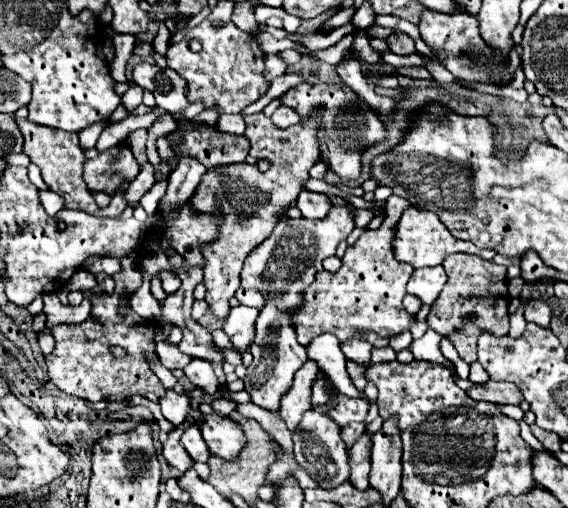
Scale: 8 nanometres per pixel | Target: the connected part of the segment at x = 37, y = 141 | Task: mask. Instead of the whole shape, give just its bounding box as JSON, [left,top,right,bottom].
[18,119,128,217]

